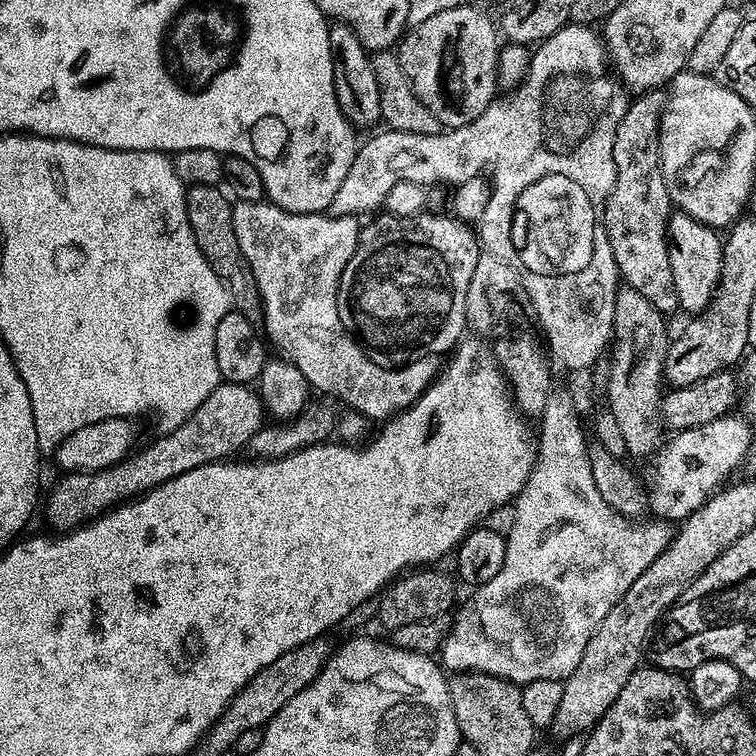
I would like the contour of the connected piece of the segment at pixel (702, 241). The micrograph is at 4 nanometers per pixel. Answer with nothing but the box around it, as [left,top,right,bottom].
[668,210,724,314]

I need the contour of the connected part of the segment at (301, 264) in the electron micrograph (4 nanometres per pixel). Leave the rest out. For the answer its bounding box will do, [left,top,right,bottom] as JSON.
[232,200,442,422]

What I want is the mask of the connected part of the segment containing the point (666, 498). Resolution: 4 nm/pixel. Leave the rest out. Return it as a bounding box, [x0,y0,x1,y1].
[646,414,754,522]

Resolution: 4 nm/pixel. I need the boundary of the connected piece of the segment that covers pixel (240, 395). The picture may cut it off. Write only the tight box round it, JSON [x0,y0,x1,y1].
[48,382,265,530]

